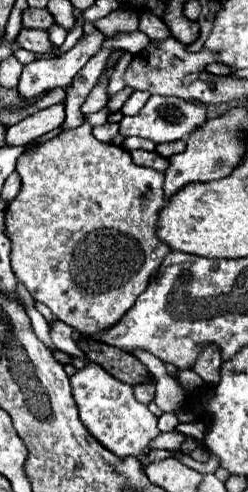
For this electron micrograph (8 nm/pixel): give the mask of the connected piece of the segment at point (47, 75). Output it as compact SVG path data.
M97 28L91 32L91 34L83 34L77 44L65 54L65 56L45 56L45 58L37 58L35 62L23 66L23 74L21 74L21 80L19 80L19 86L17 86L17 92L19 92L19 98L23 102L33 102L37 100L41 94L53 90L53 88L59 88L59 86L67 86L75 74L85 66L85 62L89 58L93 58L99 50L101 50L101 44L105 40L105 34L99 32Z

